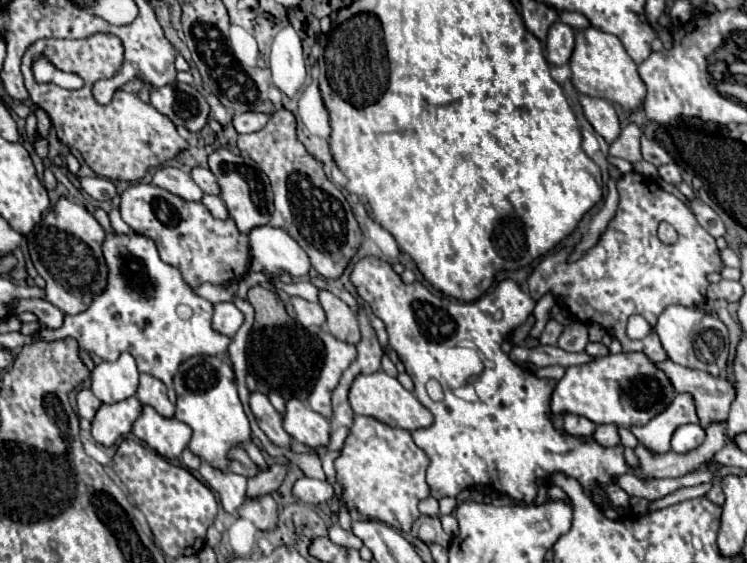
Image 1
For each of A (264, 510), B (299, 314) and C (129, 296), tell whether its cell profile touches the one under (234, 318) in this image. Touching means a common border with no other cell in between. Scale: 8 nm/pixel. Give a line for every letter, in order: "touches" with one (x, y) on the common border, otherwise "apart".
A: apart
B: apart
C: touches (216, 329)

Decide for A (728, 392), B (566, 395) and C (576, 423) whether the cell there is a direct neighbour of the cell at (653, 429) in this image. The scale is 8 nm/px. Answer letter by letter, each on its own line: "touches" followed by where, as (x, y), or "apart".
A: touches (694, 402)
B: touches (656, 416)
C: apart

